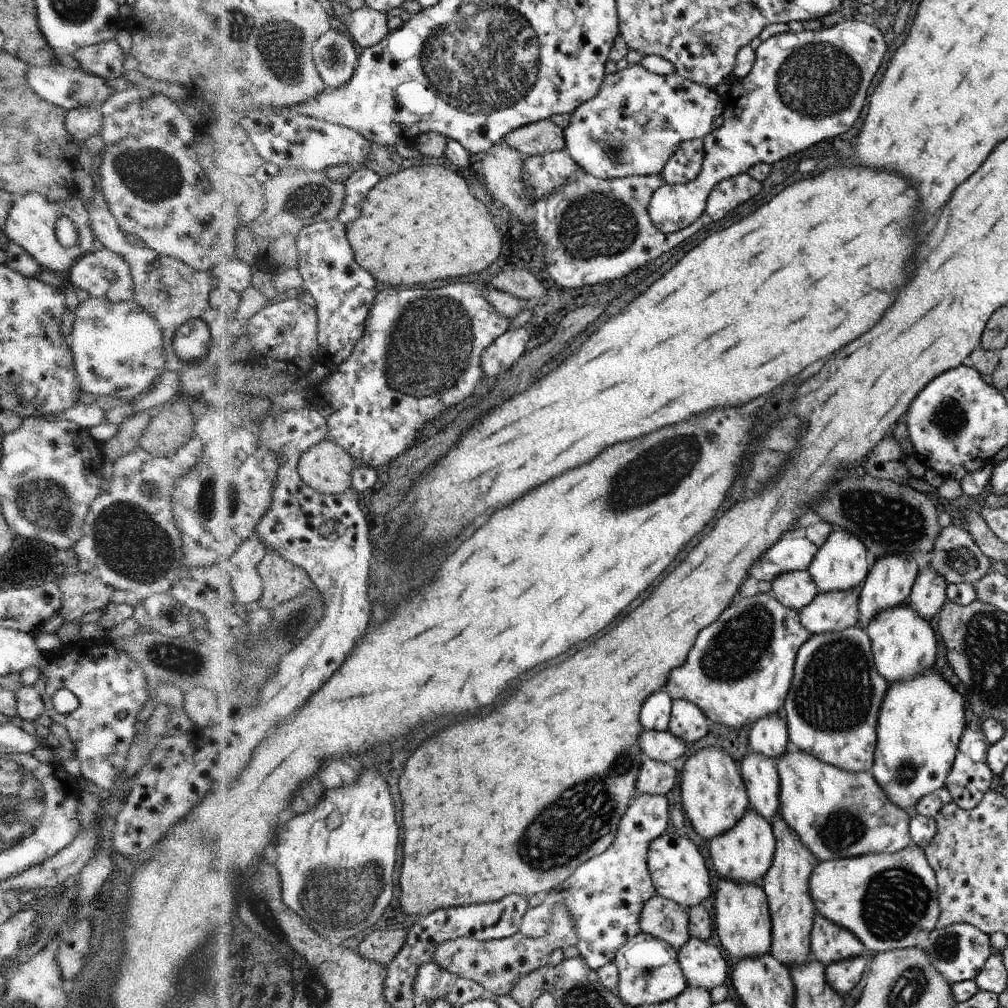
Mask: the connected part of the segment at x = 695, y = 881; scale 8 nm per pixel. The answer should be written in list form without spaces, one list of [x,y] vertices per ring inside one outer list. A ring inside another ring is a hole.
[[[672,829],[653,840],[649,850],[648,863],[650,876],[653,877],[657,894],[677,901],[678,904],[685,905],[686,908],[704,902],[712,892],[710,874],[708,874],[708,868],[704,864],[702,854],[688,838],[682,838],[682,832]]]

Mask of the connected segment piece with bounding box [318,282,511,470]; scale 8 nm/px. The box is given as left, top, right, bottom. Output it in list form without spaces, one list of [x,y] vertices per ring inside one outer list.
[[[454,282],[448,283],[442,288],[431,290],[430,288],[412,287],[386,287],[382,289],[378,293],[370,318],[368,318],[364,338],[356,345],[354,354],[332,371],[331,378],[324,384],[324,393],[320,393],[324,398],[324,405],[322,408],[318,408],[318,412],[322,413],[322,416],[326,416],[328,428],[330,428],[330,434],[326,439],[338,442],[340,446],[347,448],[359,465],[385,470],[392,460],[420,443],[421,433],[425,432],[429,424],[436,423],[442,416],[446,416],[446,412],[450,412],[450,408],[458,408],[460,404],[464,404],[480,386],[481,359],[484,357],[484,352],[510,328],[511,320],[502,316],[502,313],[499,313],[494,305],[486,300],[487,287],[491,286],[480,284],[480,282]]]

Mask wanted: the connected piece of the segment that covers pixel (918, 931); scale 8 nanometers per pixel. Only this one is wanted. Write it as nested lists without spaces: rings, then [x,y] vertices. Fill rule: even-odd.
[[[913,842],[894,853],[880,852],[821,861],[813,871],[810,890],[816,904],[816,911],[826,916],[828,920],[855,933],[862,944],[865,944],[868,954],[896,948],[921,947],[937,927],[940,918],[936,873],[929,864],[925,849]]]

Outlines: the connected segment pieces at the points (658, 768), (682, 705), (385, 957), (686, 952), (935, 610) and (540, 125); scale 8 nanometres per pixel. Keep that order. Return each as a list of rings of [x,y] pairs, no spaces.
[[[649,759],[641,765],[637,778],[637,796],[666,796],[678,777],[674,764]]]
[[[673,699],[672,718],[669,720],[668,732],[684,740],[688,746],[708,732],[708,720],[705,713],[693,701]]]
[[[376,930],[360,944],[360,953],[368,960],[385,965],[386,968],[402,952],[408,942],[409,930]]]
[[[698,938],[689,939],[684,947],[677,950],[681,968],[684,970],[688,986],[711,991],[728,982],[728,964],[716,946]]]
[[[922,562],[920,574],[913,584],[912,594],[908,598],[910,608],[917,610],[926,620],[936,619],[944,603],[948,600],[946,580],[930,566]]]
[[[542,119],[510,131],[503,143],[517,149],[523,156],[565,149],[563,128],[550,119]]]

